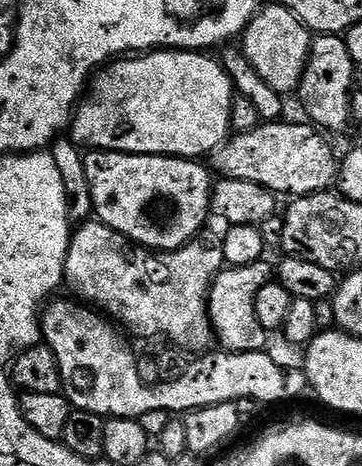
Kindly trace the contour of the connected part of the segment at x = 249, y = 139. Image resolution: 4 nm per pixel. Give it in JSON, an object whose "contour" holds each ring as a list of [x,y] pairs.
{"contour":[[[290,120],[259,123],[256,129],[236,132],[227,138],[213,154],[213,169],[220,178],[245,179],[257,183],[276,195],[288,193],[288,198],[322,193],[336,184],[341,165],[324,134],[310,123],[290,125]]]}

